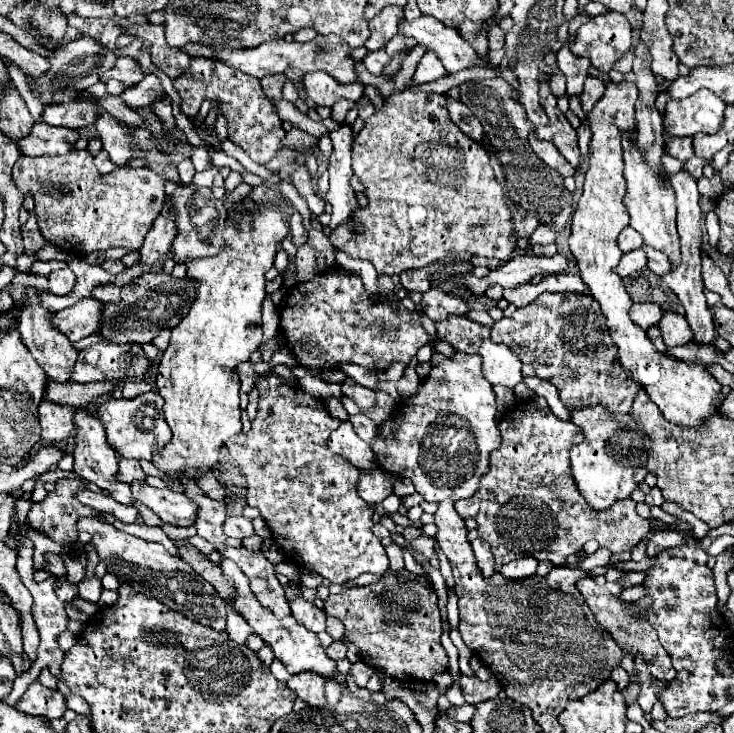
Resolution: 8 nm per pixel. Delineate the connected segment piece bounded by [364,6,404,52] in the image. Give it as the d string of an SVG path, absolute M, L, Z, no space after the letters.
M386 6L378 16L370 20L370 38L366 40L366 48L370 52L380 50L392 36L398 32L398 22L404 16L402 6Z

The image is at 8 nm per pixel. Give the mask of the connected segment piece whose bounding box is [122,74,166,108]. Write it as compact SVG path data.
M146 74L144 80L140 84L136 84L132 88L136 94L122 94L122 100L126 104L130 104L130 108L142 108L142 106L150 106L154 102L158 102L162 96L166 96L160 78L156 74Z

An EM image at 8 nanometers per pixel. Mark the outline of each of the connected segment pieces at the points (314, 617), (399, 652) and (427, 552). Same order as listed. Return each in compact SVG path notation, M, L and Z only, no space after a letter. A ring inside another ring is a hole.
M302 596L294 598L290 602L290 608L292 608L292 614L310 630L310 632L324 632L326 630L326 614L316 608L314 604L306 602Z
M410 570L400 572L386 572L378 582L370 586L350 588L342 590L338 594L330 594L324 600L326 614L336 616L346 626L346 638L360 648L362 660L382 672L384 676L396 678L400 682L408 680L430 680L440 672L448 670L448 656L444 646L440 646L440 610L436 606L436 592L432 590L432 584L418 574L412 574Z
M418 536L416 540L412 540L412 548L416 550L416 552L420 552L420 554L424 554L426 558L428 558L428 562L434 566L434 568L438 568L438 558L434 556L434 540L430 538L430 536Z

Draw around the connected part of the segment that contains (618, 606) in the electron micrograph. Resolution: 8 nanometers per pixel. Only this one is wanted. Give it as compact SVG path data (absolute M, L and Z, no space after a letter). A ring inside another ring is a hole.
M580 578L578 580L578 590L580 594L584 596L588 608L594 612L596 616L596 622L602 624L610 636L620 644L620 648L628 648L632 654L644 654L644 658L648 660L648 664L652 664L650 672L658 678L658 680L674 680L676 676L676 670L672 666L672 660L670 660L670 654L660 646L658 642L658 634L654 632L654 628L650 628L650 624L646 624L646 620L638 618L638 616L630 616L626 612L628 604L626 602L620 602L616 596L612 596L604 586L598 586L594 580L590 578Z

